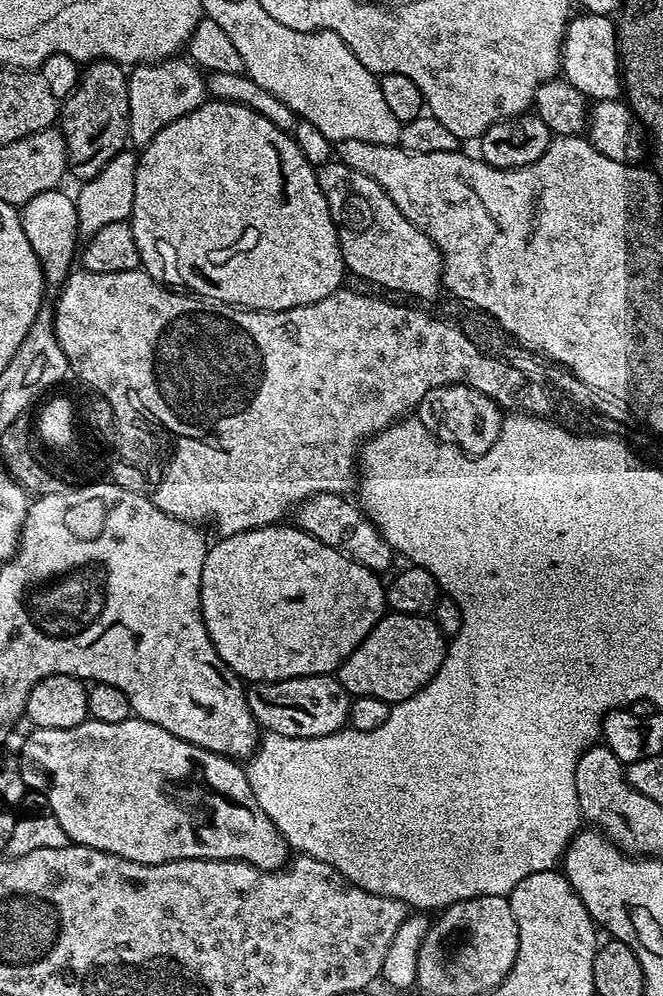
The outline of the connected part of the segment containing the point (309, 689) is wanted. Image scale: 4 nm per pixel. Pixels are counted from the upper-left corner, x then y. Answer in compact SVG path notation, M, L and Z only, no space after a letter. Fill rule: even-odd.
M332 674L326 676L299 676L289 680L252 682L247 685L246 695L252 717L256 719L257 725L261 729L290 738L318 738L319 736L329 736L341 731L348 724L348 711L352 708L350 693L341 686L339 679Z

